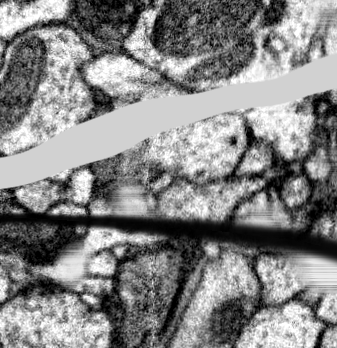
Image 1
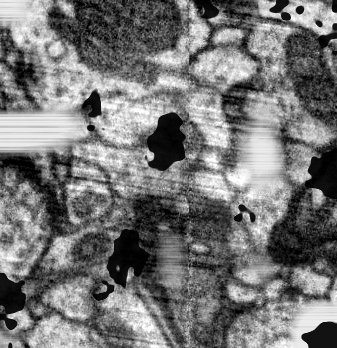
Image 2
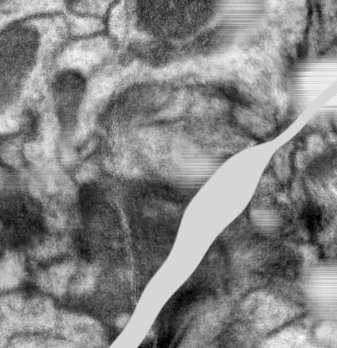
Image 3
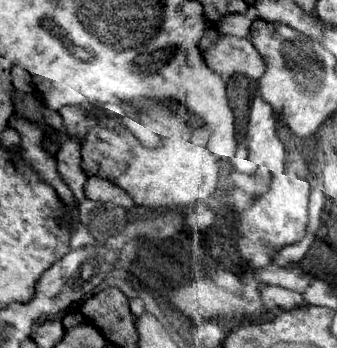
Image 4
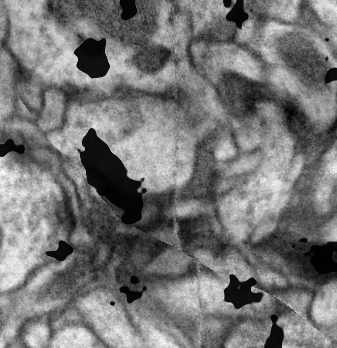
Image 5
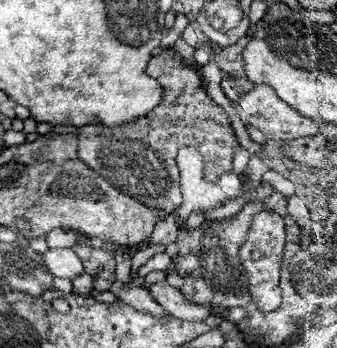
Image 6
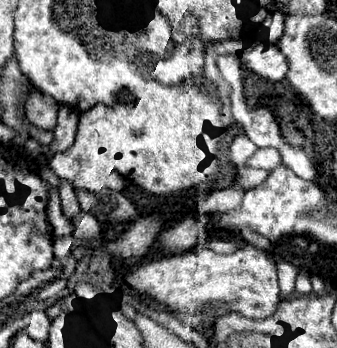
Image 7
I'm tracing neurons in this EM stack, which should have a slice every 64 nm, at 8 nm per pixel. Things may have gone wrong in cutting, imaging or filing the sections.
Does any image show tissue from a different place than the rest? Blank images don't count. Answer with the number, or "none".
6

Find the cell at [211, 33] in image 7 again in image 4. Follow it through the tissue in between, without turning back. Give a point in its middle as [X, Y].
[219, 0]

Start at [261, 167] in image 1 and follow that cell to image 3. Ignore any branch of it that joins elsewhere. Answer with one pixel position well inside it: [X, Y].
[253, 120]

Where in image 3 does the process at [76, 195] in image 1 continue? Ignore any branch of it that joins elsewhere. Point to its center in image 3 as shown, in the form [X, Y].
[41, 151]

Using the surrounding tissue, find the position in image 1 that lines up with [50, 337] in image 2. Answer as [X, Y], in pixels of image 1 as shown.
[293, 331]

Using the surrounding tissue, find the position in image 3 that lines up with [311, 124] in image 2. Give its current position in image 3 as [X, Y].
[9, 116]

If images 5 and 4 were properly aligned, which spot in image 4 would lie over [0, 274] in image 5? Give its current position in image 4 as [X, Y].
[7, 280]

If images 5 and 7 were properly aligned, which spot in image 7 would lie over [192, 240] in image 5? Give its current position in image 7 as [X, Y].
[216, 233]

